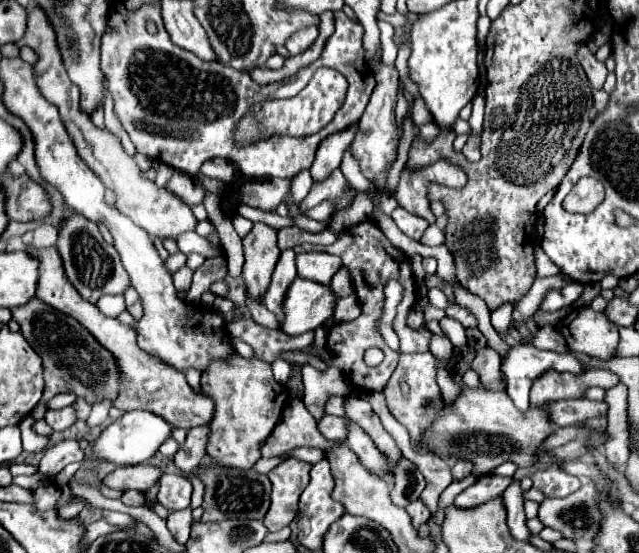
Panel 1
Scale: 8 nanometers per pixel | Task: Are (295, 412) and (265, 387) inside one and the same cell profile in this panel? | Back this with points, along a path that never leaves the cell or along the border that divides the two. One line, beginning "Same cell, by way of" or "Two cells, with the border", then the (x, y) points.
Two cells, with the border (262, 457), (263, 444), (271, 435), (279, 420), (282, 419), (284, 407), (286, 407), (286, 403), (292, 395)

